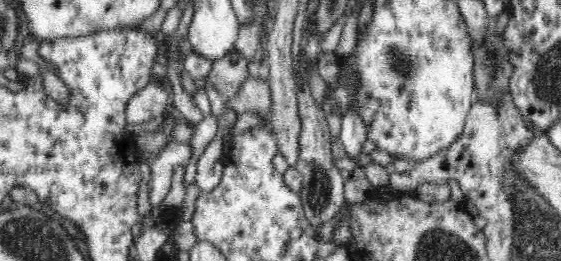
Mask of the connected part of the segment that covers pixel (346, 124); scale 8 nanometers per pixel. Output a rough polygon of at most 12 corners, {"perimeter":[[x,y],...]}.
{"perimeter":[[356,105],[342,116],[340,138],[348,157],[364,168],[368,137]]}

